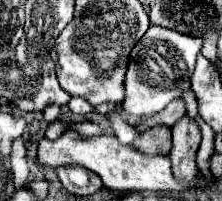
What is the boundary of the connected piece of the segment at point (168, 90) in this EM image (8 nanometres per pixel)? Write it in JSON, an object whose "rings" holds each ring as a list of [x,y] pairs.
{"rings":[[[150,26],[150,30],[136,42],[134,50],[130,52],[120,110],[132,116],[152,116],[166,108],[174,98],[180,98],[184,90],[190,88],[190,76],[194,72],[200,48],[202,38],[192,38],[162,26]]]}

